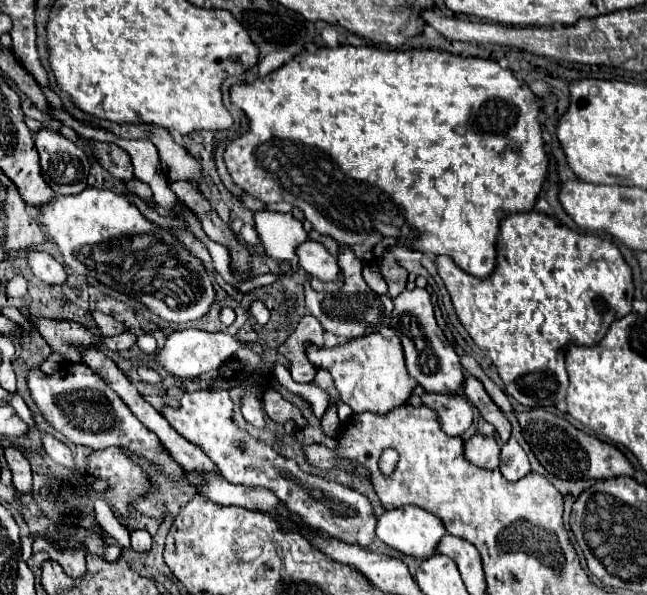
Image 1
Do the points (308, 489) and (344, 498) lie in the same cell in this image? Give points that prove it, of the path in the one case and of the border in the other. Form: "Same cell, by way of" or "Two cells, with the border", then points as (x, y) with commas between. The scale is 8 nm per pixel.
Same cell, by way of (325, 486)

